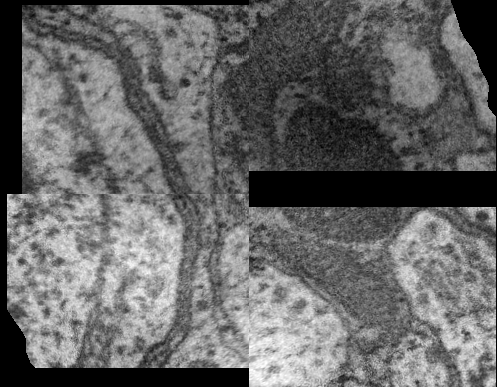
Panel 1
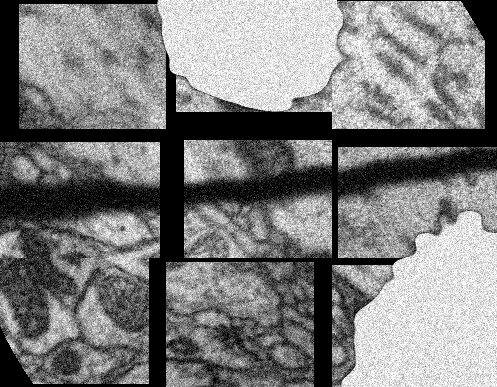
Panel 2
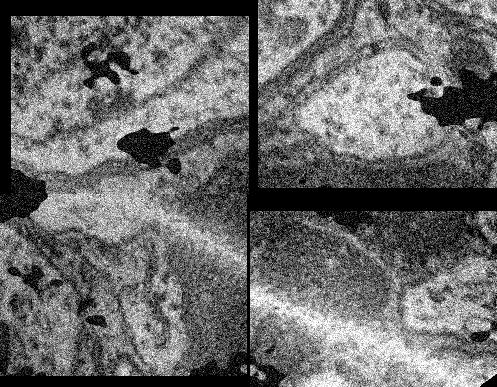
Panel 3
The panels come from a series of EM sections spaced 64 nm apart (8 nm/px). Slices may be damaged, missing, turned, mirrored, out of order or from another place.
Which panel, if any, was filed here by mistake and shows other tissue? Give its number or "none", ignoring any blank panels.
2

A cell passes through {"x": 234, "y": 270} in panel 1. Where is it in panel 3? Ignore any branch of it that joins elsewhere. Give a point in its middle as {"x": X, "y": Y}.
{"x": 395, "y": 102}

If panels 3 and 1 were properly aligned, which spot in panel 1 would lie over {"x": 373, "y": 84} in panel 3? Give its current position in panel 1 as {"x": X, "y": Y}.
{"x": 250, "y": 332}

